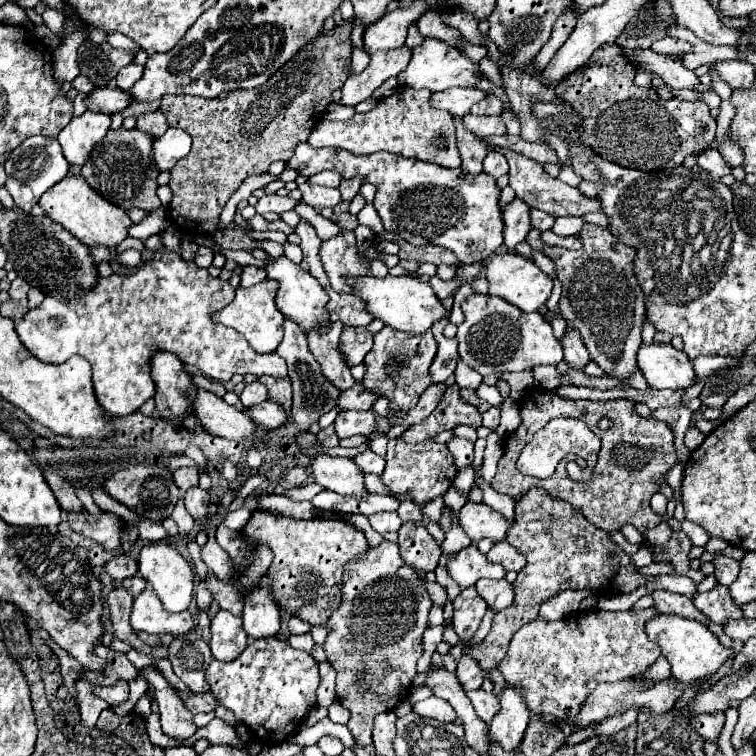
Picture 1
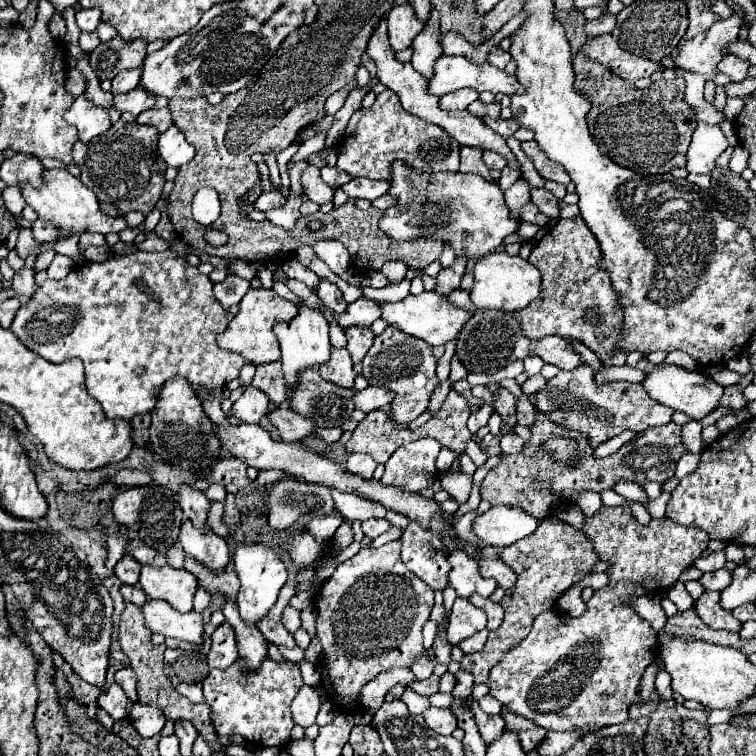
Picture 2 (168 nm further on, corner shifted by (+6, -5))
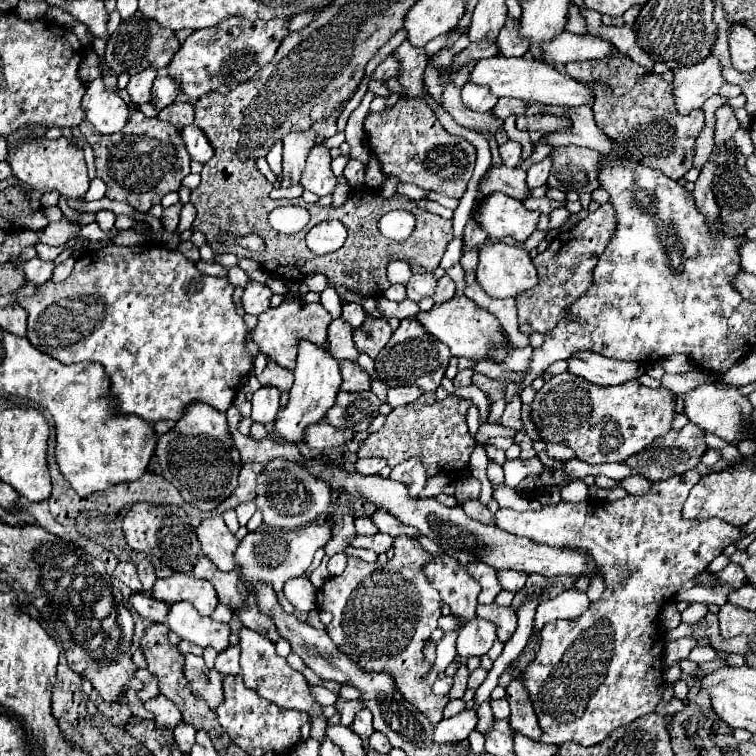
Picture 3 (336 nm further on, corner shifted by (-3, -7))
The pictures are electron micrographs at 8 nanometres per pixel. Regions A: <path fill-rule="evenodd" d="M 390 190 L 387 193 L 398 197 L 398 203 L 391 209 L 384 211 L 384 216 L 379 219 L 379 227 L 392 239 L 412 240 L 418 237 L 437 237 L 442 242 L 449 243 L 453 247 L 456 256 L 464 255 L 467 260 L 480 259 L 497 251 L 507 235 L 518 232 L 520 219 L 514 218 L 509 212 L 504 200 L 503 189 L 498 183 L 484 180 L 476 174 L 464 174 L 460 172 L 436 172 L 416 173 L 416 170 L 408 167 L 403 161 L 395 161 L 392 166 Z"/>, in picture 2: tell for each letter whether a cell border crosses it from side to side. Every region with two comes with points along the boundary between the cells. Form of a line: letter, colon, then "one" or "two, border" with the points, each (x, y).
A: one

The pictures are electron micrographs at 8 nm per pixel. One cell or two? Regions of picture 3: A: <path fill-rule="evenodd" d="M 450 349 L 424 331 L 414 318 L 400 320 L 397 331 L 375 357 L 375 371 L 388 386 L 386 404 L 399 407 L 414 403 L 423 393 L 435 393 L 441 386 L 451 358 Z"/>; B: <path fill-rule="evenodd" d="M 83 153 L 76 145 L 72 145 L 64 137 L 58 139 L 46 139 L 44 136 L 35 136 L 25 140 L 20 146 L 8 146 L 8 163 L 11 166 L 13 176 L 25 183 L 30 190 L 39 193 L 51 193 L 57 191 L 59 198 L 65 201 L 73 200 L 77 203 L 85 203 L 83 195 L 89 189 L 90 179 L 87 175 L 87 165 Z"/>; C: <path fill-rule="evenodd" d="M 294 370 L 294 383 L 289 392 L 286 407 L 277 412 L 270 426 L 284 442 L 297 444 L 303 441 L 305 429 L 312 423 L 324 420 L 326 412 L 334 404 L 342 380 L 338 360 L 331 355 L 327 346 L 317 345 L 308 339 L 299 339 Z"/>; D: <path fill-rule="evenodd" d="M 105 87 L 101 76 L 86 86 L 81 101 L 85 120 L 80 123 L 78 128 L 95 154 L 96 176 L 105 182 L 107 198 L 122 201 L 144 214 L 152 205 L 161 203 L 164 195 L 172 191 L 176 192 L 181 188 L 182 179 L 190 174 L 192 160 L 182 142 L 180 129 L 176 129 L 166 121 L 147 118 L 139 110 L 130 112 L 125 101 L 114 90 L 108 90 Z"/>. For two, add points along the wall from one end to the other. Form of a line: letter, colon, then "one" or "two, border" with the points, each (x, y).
A: two, border (388, 388), (396, 385), (415, 385), (422, 393)
B: one
C: one
D: two, border (130, 112), (122, 127), (108, 134), (99, 132), (85, 121)

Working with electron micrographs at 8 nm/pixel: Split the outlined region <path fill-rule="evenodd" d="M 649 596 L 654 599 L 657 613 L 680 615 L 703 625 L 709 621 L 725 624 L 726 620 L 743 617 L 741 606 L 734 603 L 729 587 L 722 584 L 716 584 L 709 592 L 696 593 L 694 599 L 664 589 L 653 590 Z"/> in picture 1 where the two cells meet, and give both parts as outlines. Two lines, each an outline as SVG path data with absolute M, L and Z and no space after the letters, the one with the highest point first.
M716 584L709 592L696 593L694 607L716 624L725 624L726 620L743 617L741 606L734 603L729 587Z
M653 590L649 594L654 599L654 607L657 613L668 613L683 616L683 618L698 620L707 625L708 618L699 612L693 604L693 599L680 594L668 592L668 590Z

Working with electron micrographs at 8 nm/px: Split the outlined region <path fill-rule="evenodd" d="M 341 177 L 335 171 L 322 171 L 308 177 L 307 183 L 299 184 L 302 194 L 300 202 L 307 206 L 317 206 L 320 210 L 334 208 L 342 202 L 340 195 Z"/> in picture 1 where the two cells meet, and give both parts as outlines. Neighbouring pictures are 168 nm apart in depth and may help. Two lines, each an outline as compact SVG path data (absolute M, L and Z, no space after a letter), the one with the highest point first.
M322 171L308 177L307 183L321 187L338 188L341 177L335 171Z
M299 184L298 190L302 194L300 202L307 206L317 206L320 210L325 208L334 208L342 202L340 190L338 188L321 187L313 184Z

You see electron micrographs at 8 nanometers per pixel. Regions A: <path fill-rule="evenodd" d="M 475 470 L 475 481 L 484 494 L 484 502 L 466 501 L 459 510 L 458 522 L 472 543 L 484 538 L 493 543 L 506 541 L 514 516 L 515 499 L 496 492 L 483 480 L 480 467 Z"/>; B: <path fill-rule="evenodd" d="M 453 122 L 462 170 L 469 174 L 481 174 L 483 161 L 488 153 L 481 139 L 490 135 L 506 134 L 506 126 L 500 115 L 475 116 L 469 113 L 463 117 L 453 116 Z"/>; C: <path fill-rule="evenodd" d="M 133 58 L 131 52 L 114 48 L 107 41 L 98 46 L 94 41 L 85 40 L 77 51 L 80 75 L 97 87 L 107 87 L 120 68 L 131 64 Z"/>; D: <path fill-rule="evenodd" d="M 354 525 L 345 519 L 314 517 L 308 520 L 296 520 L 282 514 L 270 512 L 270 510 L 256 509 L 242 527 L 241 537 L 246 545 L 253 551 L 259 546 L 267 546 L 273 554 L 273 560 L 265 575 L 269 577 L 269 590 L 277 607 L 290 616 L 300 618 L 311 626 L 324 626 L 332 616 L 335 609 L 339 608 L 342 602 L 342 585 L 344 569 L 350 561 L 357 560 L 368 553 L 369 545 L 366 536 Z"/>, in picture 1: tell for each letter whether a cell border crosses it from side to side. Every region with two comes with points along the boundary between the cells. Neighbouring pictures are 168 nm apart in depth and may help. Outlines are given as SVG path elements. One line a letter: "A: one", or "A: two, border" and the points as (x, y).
A: two, border (484, 503), (498, 512), (511, 520)
B: two, border (461, 117), (464, 126), (480, 139)
C: one
D: one

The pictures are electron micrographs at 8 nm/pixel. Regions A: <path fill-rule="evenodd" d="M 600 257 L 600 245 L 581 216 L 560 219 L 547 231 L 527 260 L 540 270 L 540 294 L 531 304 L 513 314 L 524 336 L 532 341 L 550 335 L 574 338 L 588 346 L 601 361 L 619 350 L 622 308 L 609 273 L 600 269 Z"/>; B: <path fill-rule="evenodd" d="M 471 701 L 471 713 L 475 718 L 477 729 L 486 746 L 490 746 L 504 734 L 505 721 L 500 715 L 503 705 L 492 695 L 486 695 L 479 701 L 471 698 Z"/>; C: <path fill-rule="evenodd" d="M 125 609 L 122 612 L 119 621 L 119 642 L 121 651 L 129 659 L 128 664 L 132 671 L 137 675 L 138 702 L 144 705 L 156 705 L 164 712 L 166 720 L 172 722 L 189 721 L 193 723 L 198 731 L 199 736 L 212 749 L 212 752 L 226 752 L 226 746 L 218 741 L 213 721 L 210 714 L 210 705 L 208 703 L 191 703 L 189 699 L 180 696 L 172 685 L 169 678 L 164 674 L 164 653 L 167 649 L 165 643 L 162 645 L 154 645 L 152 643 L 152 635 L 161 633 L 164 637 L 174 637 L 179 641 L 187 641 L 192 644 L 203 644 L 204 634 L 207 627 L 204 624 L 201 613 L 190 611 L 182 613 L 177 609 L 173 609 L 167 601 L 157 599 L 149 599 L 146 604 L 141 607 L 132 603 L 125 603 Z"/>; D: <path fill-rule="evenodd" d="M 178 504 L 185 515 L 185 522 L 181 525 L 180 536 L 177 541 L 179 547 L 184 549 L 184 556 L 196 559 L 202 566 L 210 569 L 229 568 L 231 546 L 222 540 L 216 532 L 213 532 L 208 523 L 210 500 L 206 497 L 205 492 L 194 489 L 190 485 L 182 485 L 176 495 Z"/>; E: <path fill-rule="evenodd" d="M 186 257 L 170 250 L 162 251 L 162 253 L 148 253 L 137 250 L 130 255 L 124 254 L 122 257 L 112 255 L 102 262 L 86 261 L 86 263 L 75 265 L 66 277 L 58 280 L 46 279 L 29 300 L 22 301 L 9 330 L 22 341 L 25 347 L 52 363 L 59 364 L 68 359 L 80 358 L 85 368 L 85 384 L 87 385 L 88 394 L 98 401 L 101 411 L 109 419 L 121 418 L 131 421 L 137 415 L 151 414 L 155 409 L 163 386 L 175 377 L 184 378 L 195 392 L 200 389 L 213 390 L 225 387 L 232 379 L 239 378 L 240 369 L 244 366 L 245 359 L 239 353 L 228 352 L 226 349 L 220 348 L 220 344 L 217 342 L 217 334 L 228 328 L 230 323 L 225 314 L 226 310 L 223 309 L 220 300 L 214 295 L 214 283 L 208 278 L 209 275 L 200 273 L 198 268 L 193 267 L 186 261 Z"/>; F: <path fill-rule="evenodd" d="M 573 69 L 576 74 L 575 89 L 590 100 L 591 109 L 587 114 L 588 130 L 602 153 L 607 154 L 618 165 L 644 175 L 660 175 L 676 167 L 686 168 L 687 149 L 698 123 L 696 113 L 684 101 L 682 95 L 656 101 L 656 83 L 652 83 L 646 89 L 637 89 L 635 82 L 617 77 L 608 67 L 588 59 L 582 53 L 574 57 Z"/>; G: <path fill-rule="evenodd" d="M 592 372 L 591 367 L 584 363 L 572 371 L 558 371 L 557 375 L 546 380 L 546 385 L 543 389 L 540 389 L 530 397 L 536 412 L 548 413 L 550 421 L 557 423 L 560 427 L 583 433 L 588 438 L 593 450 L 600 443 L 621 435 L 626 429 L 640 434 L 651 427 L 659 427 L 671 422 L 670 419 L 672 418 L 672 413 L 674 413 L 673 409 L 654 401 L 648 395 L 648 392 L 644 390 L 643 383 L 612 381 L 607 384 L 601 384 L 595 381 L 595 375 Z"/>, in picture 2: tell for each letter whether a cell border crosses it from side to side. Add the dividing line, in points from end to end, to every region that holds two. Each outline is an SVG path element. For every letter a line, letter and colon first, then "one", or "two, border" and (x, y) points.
A: one
B: two, border (478, 701), (477, 704), (488, 714), (499, 714)
C: two, border (141, 607), (140, 612), (144, 623), (153, 633)
D: two, border (185, 520), (189, 520), (196, 528), (203, 532), (212, 532)
E: one
F: one
G: one

